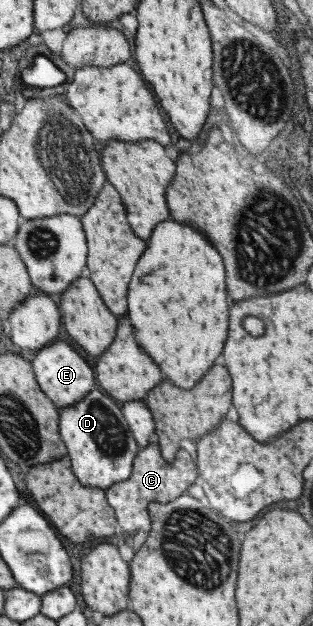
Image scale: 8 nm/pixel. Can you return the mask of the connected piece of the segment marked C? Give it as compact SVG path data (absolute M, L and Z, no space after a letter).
M153 440L145 447L139 447L131 463L132 470L128 479L114 481L105 491L105 499L112 507L119 532L132 536L138 530L148 532L150 521L147 513L148 503L156 501L166 504L180 496L188 486L199 481L195 462L184 449L178 448L172 462L164 462L159 445Z

